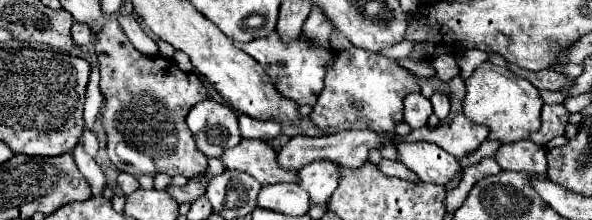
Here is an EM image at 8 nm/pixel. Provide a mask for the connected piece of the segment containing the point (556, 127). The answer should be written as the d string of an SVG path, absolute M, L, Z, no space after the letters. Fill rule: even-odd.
M545 104L543 114L541 114L541 130L531 136L531 140L539 146L545 146L549 140L555 136L565 134L565 126L569 124L569 112L563 104Z

